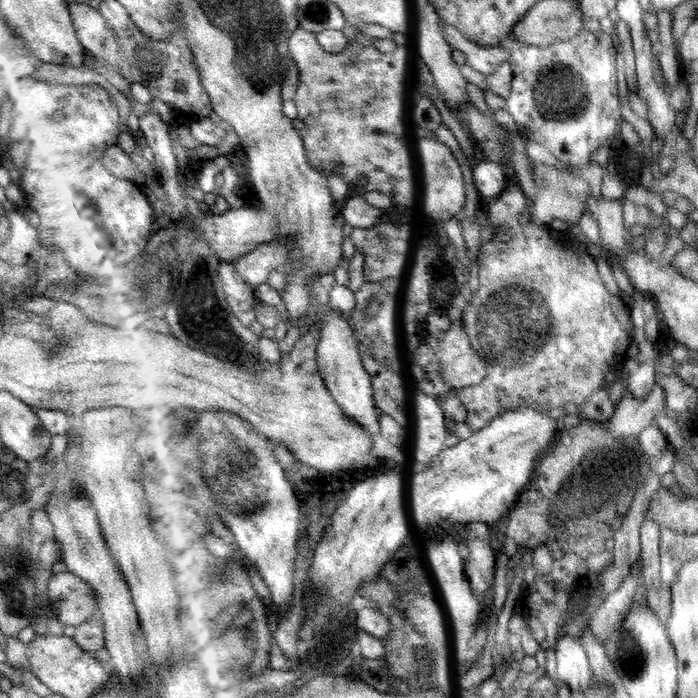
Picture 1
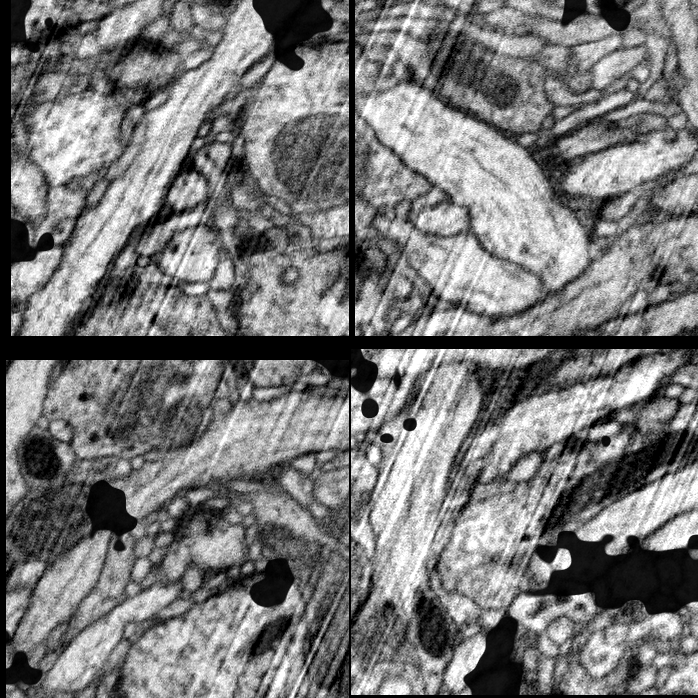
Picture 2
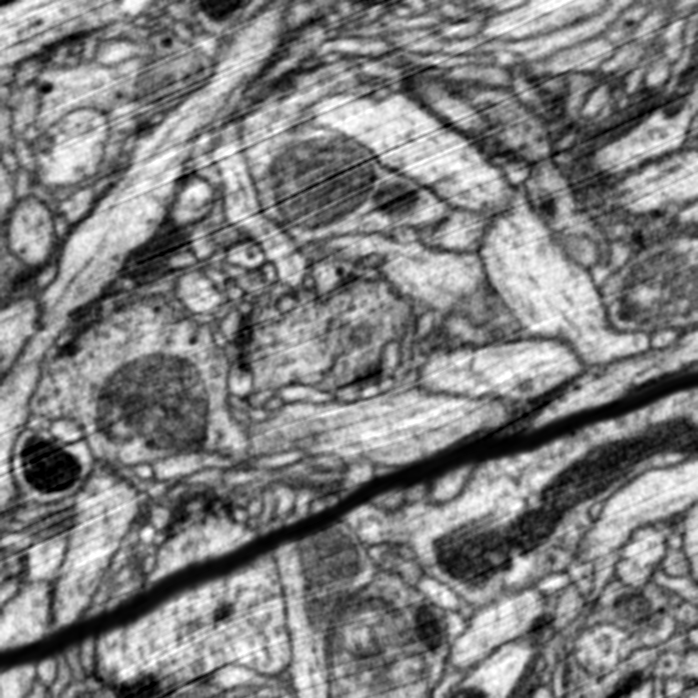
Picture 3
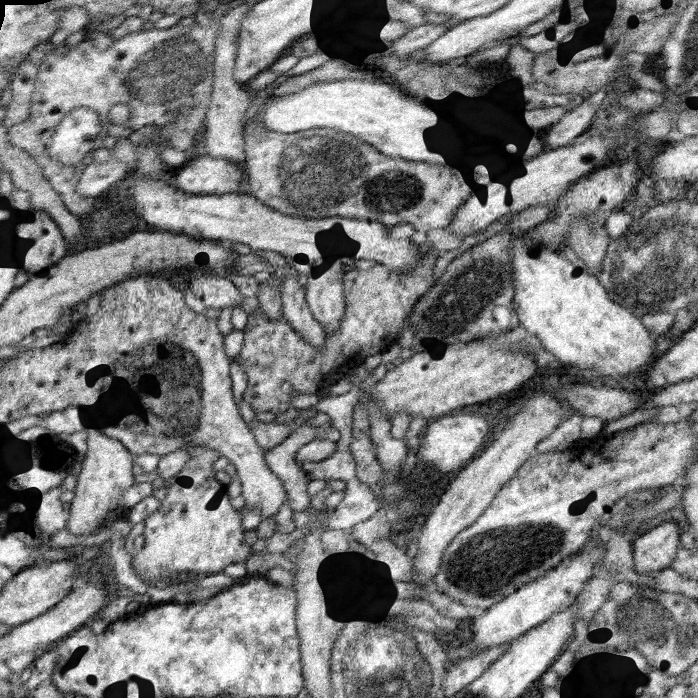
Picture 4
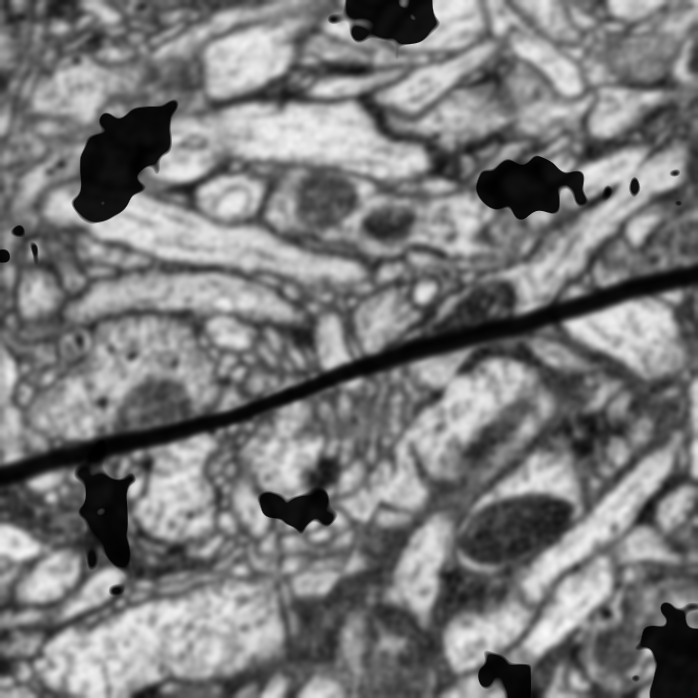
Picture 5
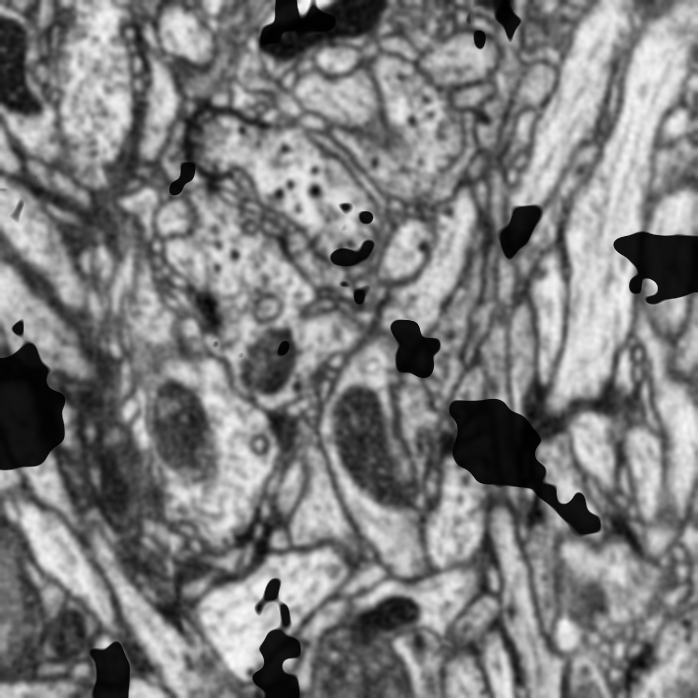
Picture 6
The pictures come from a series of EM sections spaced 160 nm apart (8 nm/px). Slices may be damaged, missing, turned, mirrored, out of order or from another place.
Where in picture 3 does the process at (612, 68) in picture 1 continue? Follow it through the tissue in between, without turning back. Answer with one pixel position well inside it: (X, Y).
(72, 151)

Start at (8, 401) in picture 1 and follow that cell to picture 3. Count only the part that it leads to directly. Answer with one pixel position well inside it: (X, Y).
(509, 618)

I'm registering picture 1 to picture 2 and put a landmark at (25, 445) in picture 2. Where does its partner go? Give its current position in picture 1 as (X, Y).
(321, 2)

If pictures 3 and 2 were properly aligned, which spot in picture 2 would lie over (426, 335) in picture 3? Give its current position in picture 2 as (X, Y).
(425, 307)

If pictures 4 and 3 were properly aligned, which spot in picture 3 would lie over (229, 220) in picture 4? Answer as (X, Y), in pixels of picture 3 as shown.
(234, 233)

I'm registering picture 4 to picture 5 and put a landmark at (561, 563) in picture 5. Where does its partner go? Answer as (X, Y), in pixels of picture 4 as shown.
(556, 586)

